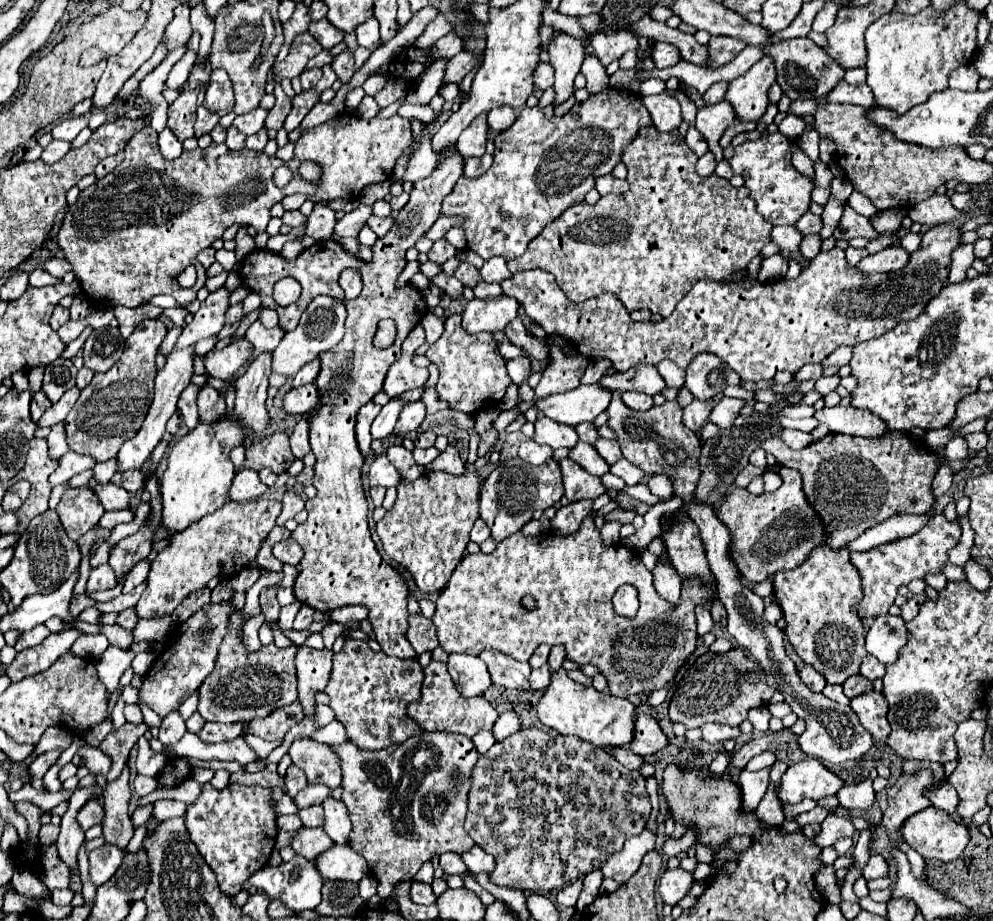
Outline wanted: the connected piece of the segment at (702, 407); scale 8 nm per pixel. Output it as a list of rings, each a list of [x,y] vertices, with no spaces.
[[[717,394],[715,398],[711,398],[711,400],[693,400],[689,406],[685,406],[683,408],[683,424],[689,428],[689,430],[693,430],[693,432],[699,432],[703,426],[705,426],[705,422],[707,422],[707,418],[709,418],[709,414],[711,414],[711,410],[715,408],[715,404],[721,400],[721,394]]]

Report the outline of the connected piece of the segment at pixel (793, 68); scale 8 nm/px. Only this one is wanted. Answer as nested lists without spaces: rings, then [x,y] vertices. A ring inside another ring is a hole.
[[[791,38],[767,48],[767,56],[775,60],[777,84],[789,96],[789,100],[813,100],[829,94],[833,86],[843,80],[843,68],[809,38]]]

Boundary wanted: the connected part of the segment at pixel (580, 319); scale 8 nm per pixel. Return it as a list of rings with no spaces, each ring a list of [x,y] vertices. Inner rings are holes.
[[[939,224],[937,228],[929,228],[923,232],[923,240],[917,252],[911,254],[907,266],[889,274],[863,274],[855,266],[849,266],[845,260],[845,252],[841,248],[833,248],[829,252],[819,252],[807,268],[795,280],[775,280],[761,284],[759,280],[749,278],[749,270],[735,280],[735,284],[719,284],[717,280],[699,280],[685,298],[675,306],[675,310],[663,318],[661,322],[635,322],[629,312],[613,294],[595,296],[583,304],[575,304],[567,300],[563,290],[557,286],[555,278],[545,270],[527,270],[517,272],[511,278],[501,282],[503,294],[513,296],[525,308],[527,316],[537,322],[547,336],[561,336],[567,342],[573,342],[579,354],[587,358],[607,358],[611,366],[619,372],[631,368],[633,364],[659,364],[661,360],[673,360],[679,368],[687,368],[689,362],[701,354],[711,352],[719,356],[729,368],[733,368],[741,380],[769,380],[777,370],[787,370],[791,374],[799,372],[805,364],[823,362],[835,348],[839,346],[855,346],[863,340],[877,338],[891,330],[895,324],[903,320],[917,318],[925,302],[935,296],[947,284],[951,252],[961,246],[961,228],[955,224]]]

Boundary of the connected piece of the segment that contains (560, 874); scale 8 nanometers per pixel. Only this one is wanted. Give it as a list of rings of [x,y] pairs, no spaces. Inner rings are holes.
[[[519,730],[505,738],[503,742],[497,742],[495,746],[489,748],[487,754],[483,754],[473,770],[473,780],[471,780],[471,790],[469,790],[469,812],[465,820],[465,830],[469,836],[475,840],[479,848],[483,848],[487,854],[491,854],[497,862],[495,872],[489,874],[489,880],[497,886],[505,888],[515,888],[515,890],[559,890],[569,882],[575,882],[581,874],[589,874],[593,870],[599,870],[605,860],[623,848],[623,842],[635,834],[641,834],[645,830],[645,824],[651,814],[651,802],[649,794],[645,790],[645,778],[637,770],[627,770],[623,764],[619,764],[607,750],[595,748],[593,744],[587,744],[575,736],[559,736],[557,732],[543,732],[543,730]]]

